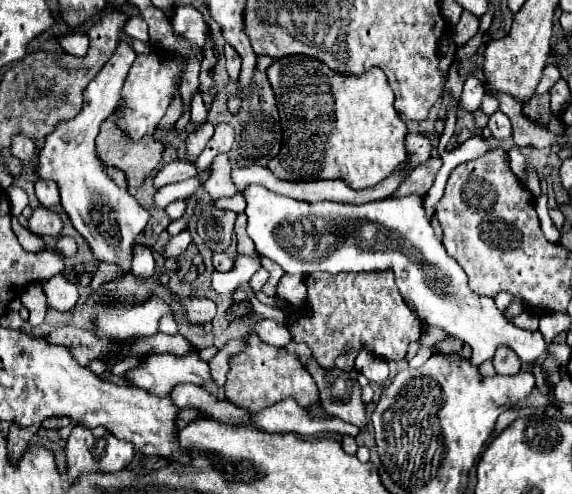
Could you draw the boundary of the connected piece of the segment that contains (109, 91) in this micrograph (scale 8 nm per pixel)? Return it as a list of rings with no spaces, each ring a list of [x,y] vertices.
[[[119,44],[113,58],[103,66],[99,76],[85,88],[85,102],[81,112],[61,122],[53,134],[47,136],[45,146],[39,152],[35,166],[41,178],[55,180],[61,190],[61,206],[67,212],[73,228],[85,238],[97,262],[119,264],[125,272],[131,272],[131,246],[135,236],[147,226],[151,212],[137,204],[137,200],[123,188],[117,188],[101,168],[101,160],[95,152],[95,138],[99,126],[115,112],[119,102],[119,90],[125,82],[127,70],[135,60],[135,52],[127,44]]]

